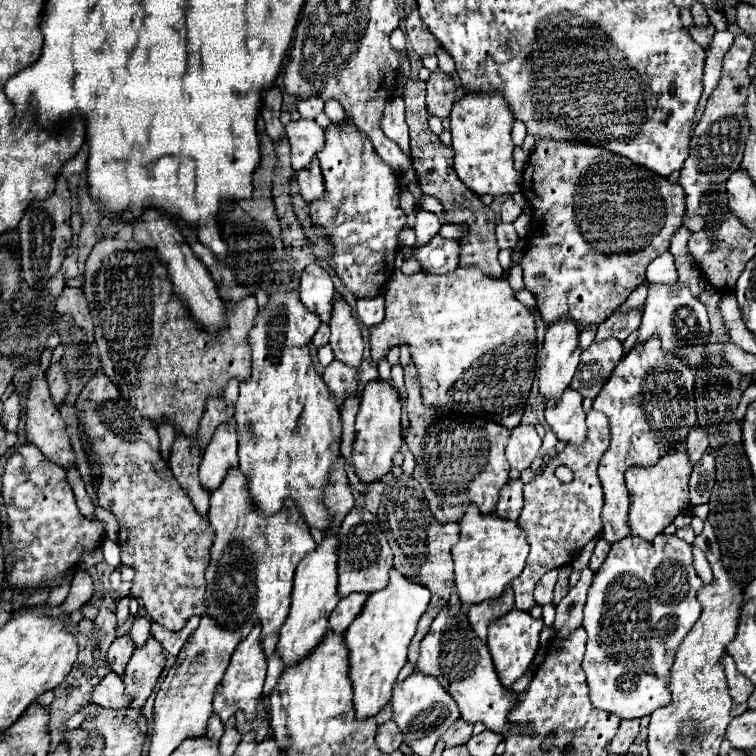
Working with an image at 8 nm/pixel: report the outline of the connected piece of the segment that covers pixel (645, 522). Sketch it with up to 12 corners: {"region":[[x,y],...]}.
{"region":[[685,444],[625,472],[629,536],[653,540],[689,502]]}

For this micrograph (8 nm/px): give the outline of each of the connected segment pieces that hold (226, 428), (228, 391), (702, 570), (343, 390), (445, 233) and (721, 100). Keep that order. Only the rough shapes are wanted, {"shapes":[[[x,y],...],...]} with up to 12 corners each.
{"shapes":[[[237,420],[217,426],[201,460],[199,478],[219,488],[237,468]],[[233,379],[223,392],[225,404],[235,406],[239,381]],[[693,548],[695,570],[703,584],[713,580],[709,562],[699,548]],[[333,360],[323,380],[337,404],[357,392],[357,368]],[[443,224],[441,238],[461,238],[465,228],[455,224]],[[753,42],[723,56],[681,168],[685,216],[741,166]]]}

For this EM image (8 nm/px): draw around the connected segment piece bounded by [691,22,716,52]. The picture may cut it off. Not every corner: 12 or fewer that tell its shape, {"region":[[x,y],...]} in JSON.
{"region":[[711,22],[691,28],[691,38],[707,52],[716,30]]}

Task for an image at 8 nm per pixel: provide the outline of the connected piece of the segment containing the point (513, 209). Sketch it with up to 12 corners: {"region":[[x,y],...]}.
{"region":[[507,198],[501,206],[501,222],[513,222],[521,208]]}

